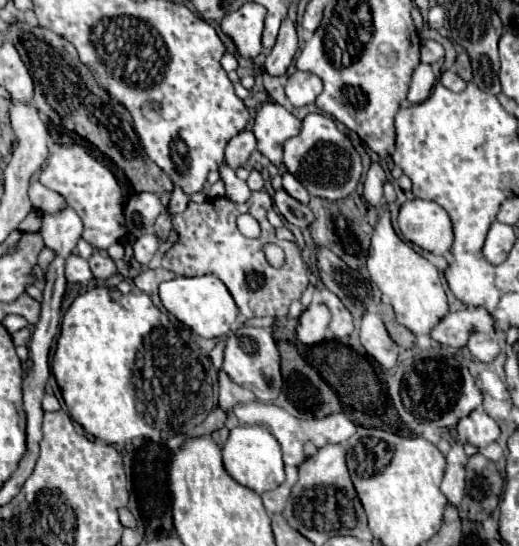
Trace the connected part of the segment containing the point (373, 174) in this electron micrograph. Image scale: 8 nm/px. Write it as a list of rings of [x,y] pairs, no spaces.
[[[372,163],[368,169],[368,175],[364,179],[364,199],[368,205],[380,207],[380,203],[384,199],[384,193],[382,193],[384,183],[386,183],[384,169],[380,167],[380,163]]]

